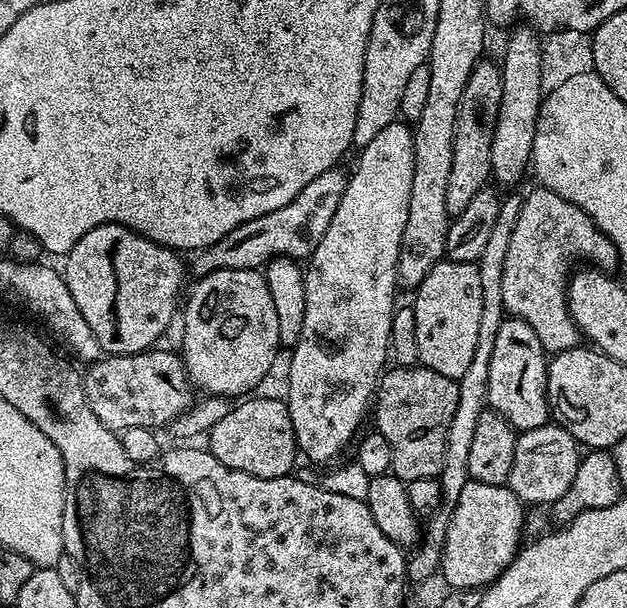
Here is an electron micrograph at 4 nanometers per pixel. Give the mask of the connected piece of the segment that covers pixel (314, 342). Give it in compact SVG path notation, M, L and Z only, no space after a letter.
M398 120L387 124L371 144L360 147L357 158L357 171L348 175L349 183L343 192L343 200L339 200L339 208L335 208L335 216L331 216L331 224L327 224L327 232L323 232L323 240L319 240L319 248L315 248L311 261L305 270L305 295L307 308L303 312L303 332L299 336L297 345L292 347L293 359L289 362L289 398L287 405L291 424L295 428L297 448L302 455L305 454L313 462L329 462L337 458L345 450L345 445L353 438L353 433L361 426L365 418L365 409L370 409L375 398L377 384L391 358L391 324L393 323L393 293L399 290L397 277L397 261L403 240L403 228L407 228L407 208L411 204L411 176L415 176L415 144L413 143L413 126Z

